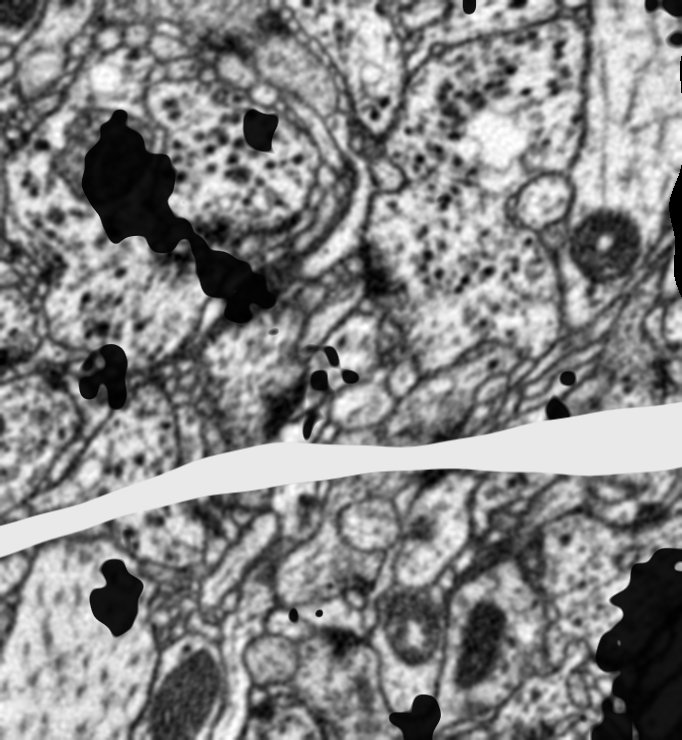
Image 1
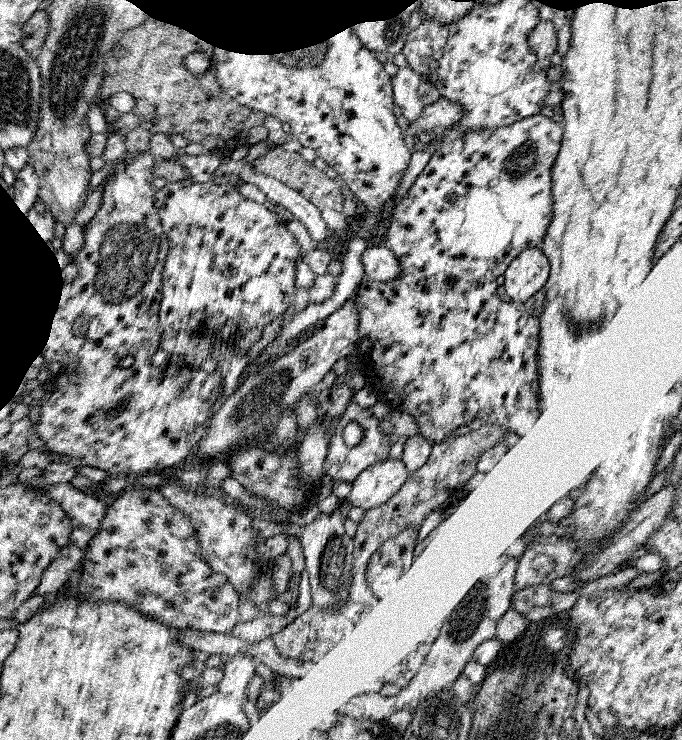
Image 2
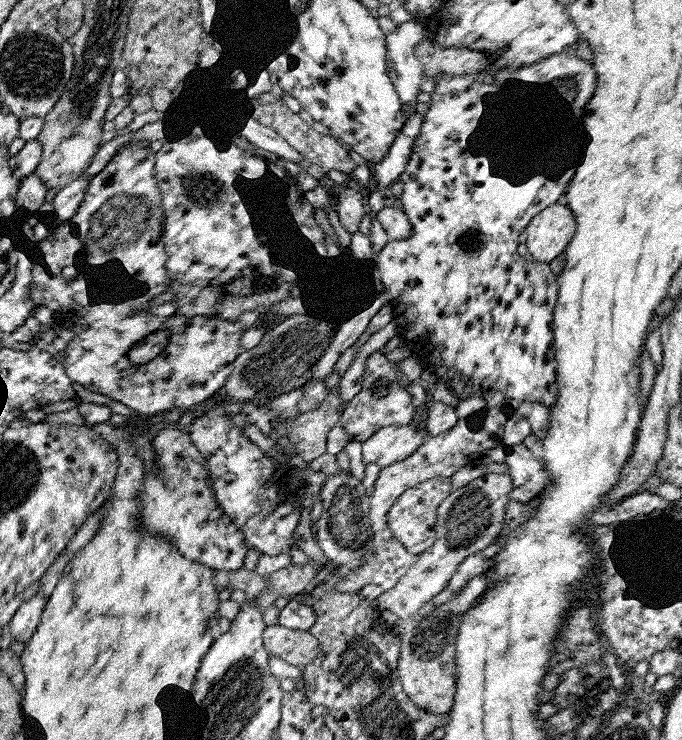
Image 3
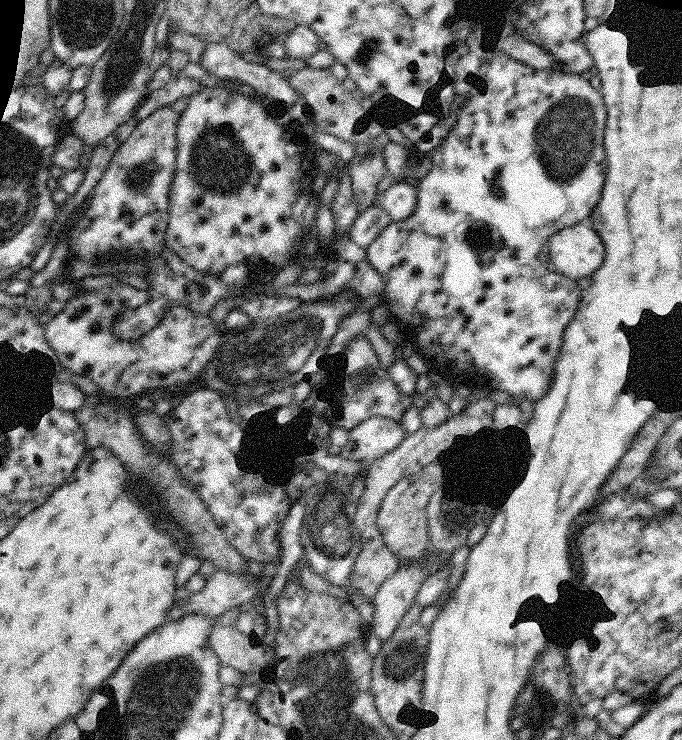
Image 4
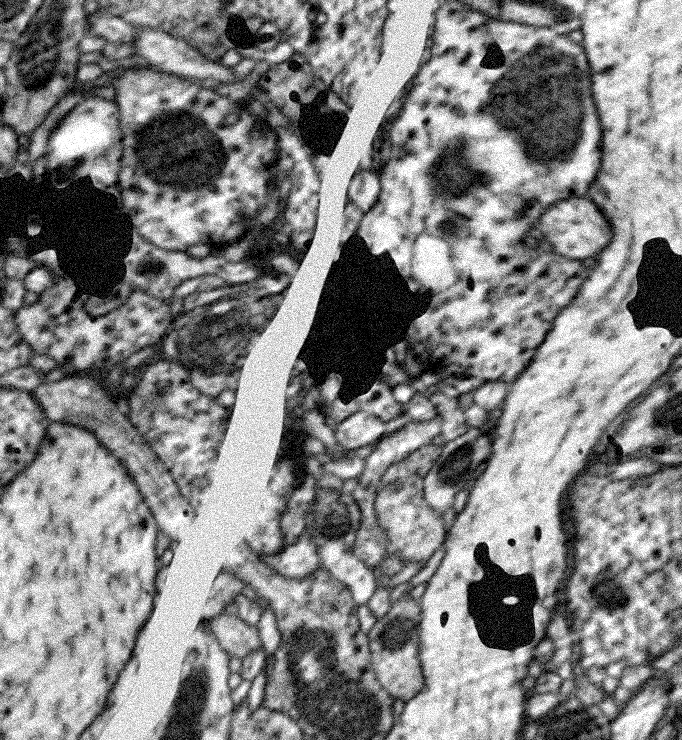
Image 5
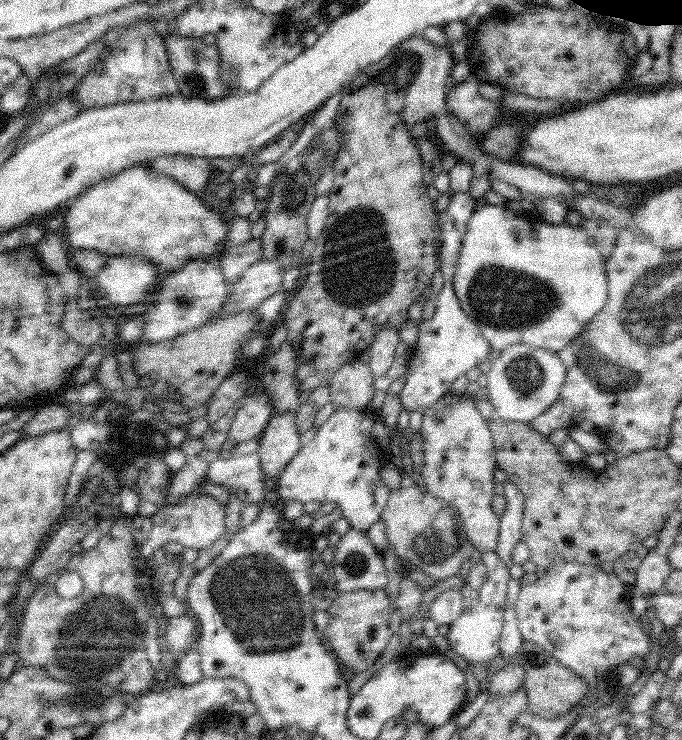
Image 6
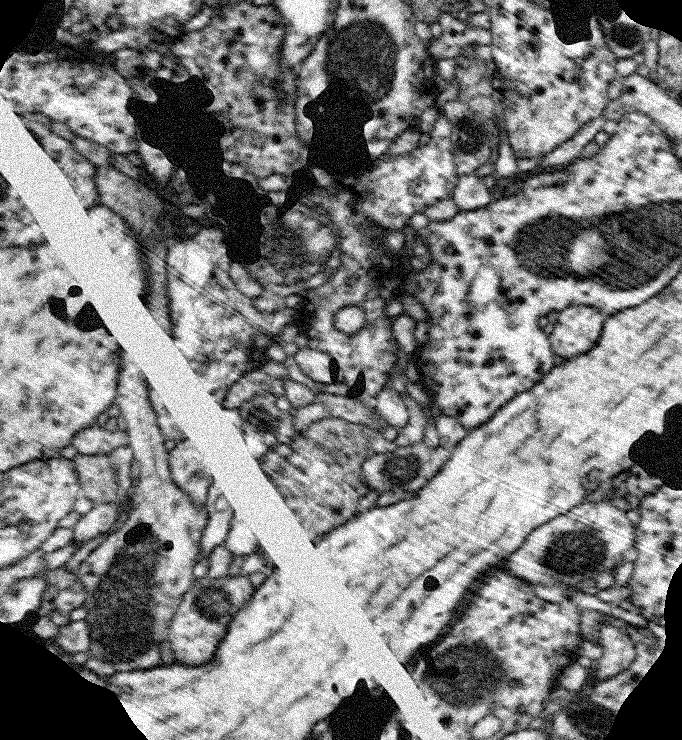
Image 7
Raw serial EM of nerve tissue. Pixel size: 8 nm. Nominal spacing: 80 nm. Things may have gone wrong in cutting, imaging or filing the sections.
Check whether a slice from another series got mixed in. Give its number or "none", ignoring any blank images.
6

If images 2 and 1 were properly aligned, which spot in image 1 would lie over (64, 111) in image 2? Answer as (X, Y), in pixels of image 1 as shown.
(64, 12)

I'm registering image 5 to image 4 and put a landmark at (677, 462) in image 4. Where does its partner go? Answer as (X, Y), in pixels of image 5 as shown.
(660, 425)

